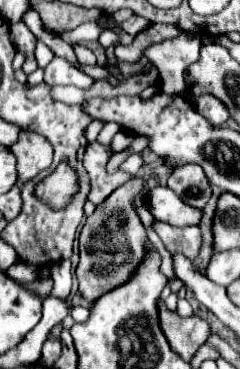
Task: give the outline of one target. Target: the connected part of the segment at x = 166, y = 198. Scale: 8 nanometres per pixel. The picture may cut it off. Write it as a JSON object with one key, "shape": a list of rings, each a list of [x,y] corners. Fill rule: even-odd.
{"shape":[[[157,186],[147,194],[149,212],[155,220],[171,226],[195,226],[201,220],[201,210],[187,206],[171,188]]]}

